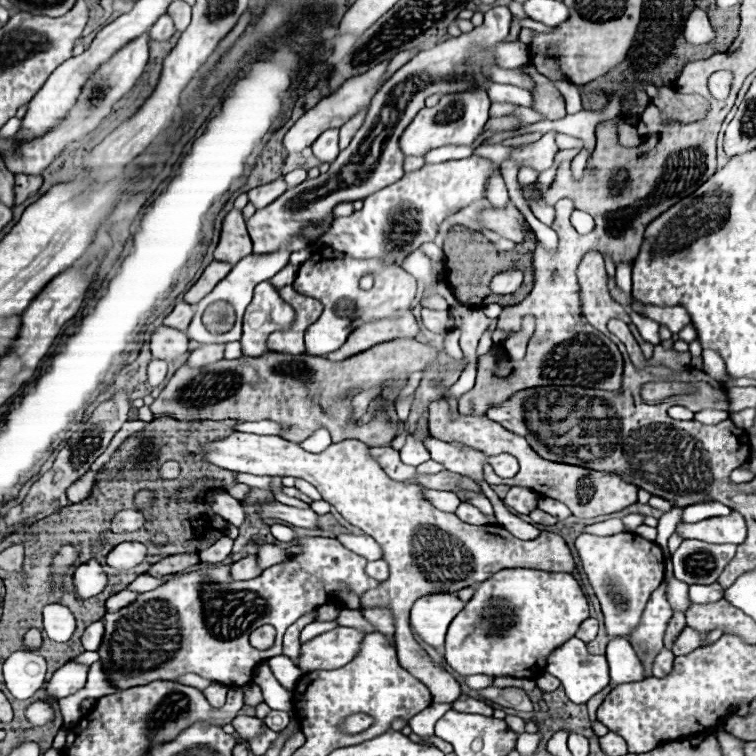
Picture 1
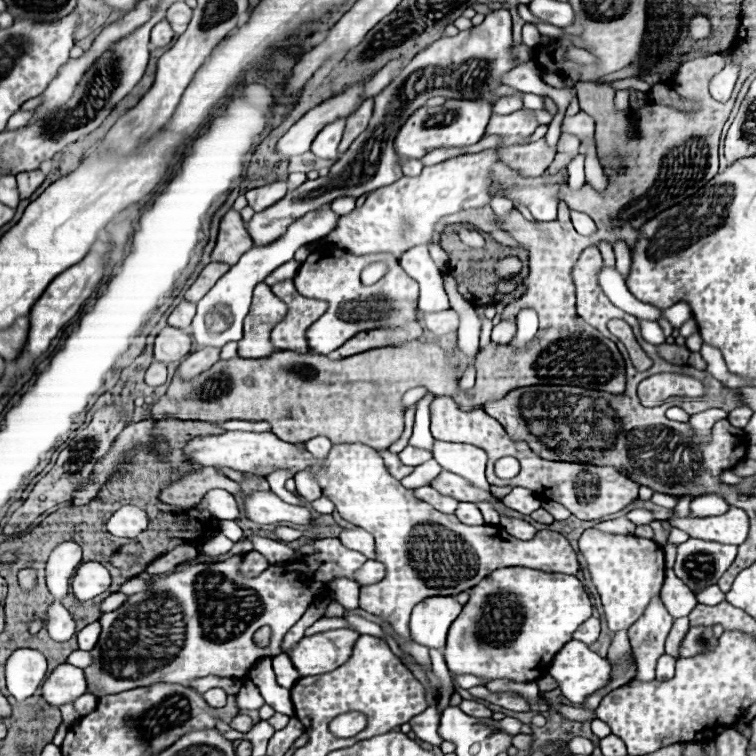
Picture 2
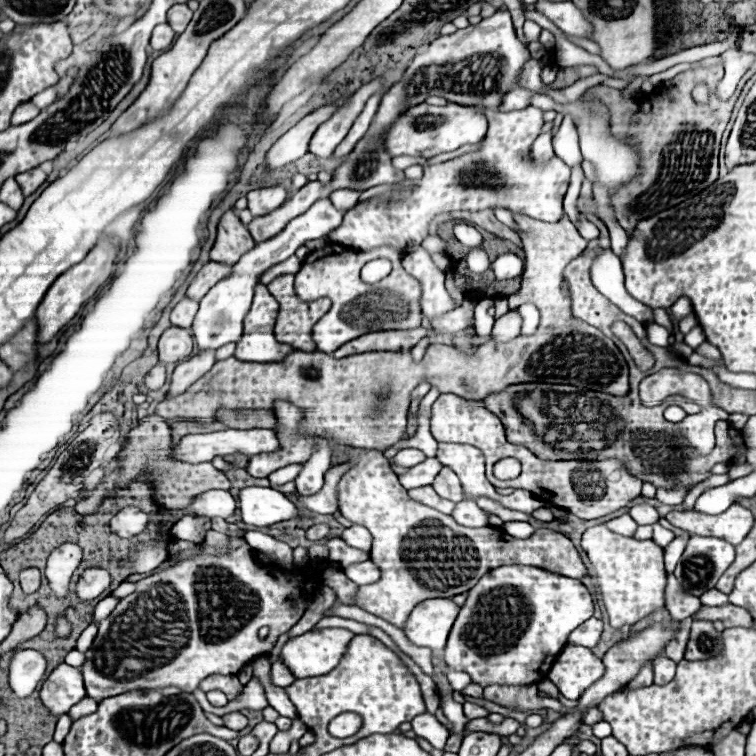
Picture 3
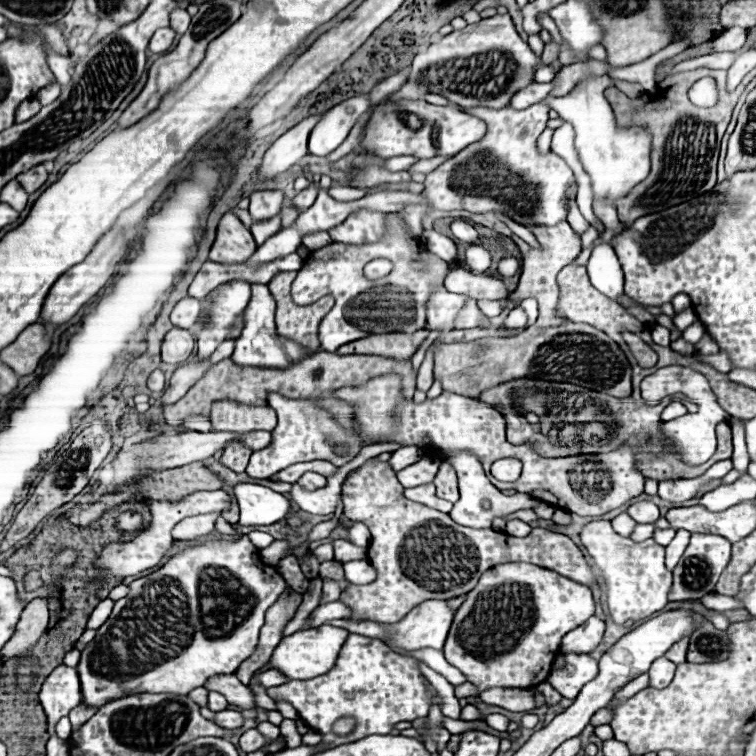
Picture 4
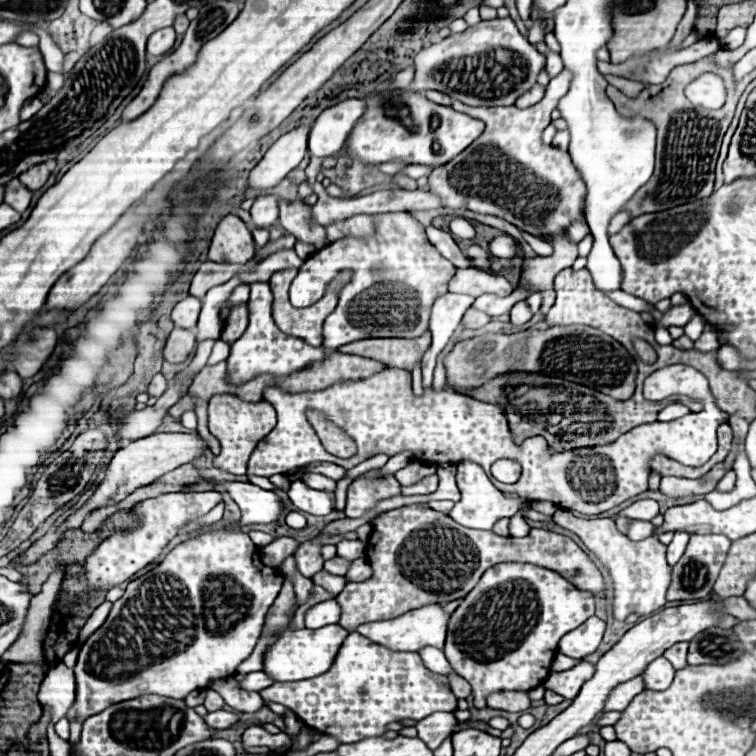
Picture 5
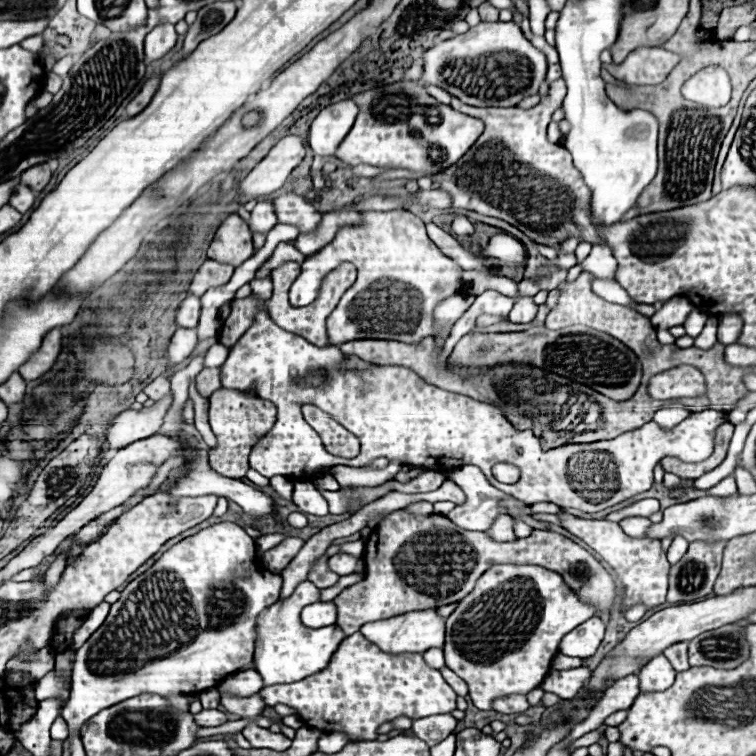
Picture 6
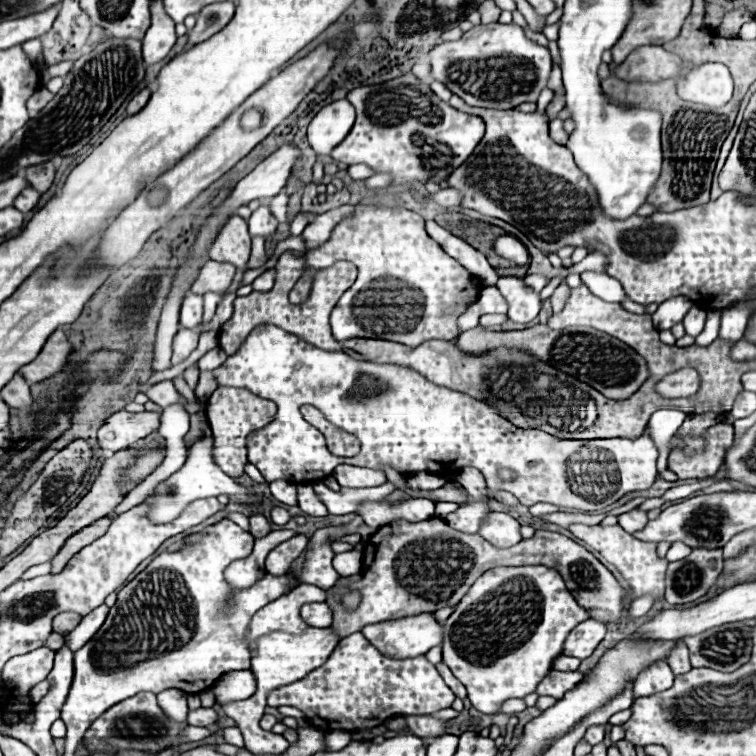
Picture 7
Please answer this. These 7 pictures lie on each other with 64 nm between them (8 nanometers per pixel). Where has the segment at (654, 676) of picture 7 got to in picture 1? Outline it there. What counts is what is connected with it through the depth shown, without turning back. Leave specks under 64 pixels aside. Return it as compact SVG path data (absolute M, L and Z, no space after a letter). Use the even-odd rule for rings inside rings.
M664 648L664 650L656 656L656 660L654 660L654 676L656 676L656 678L662 678L662 676L670 674L672 664L674 664L674 658L676 658L676 656L674 656L668 648Z

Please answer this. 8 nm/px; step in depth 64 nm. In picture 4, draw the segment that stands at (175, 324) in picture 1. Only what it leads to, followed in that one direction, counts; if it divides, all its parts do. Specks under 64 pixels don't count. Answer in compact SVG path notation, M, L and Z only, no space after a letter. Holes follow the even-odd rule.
M186 296L186 298L182 298L182 300L174 306L174 310L172 310L172 314L170 314L170 320L172 320L172 324L178 326L178 328L190 330L190 328L196 324L196 320L198 320L200 310L202 310L202 302L196 300L196 298Z

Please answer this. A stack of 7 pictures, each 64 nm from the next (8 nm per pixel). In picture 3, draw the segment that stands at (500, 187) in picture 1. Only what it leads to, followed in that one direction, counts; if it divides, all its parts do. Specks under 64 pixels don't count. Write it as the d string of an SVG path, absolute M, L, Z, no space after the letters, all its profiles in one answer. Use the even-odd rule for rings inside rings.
M496 208L496 210L494 210L494 214L496 214L496 218L498 218L502 224L506 224L508 228L512 228L514 232L520 232L520 228L516 226L516 222L514 222L514 218L512 218L510 210L504 210L504 208Z

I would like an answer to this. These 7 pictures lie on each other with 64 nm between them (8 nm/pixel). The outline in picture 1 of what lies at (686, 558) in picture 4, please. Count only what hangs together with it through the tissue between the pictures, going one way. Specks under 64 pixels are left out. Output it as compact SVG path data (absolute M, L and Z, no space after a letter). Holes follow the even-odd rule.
M684 540L672 554L674 576L686 584L714 584L734 554L734 544Z

